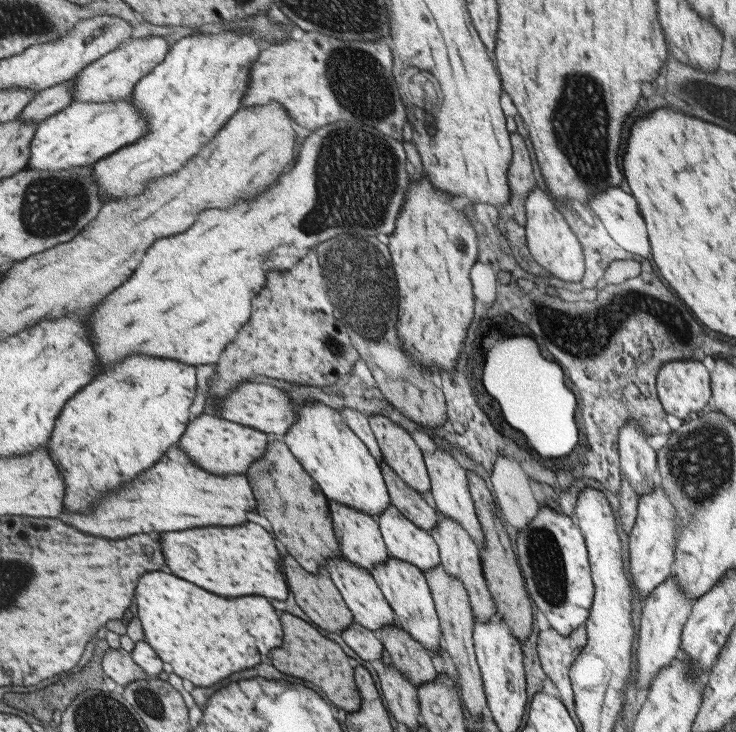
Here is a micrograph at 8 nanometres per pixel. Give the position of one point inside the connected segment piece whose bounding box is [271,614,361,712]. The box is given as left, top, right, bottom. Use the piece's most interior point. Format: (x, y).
(308, 654)

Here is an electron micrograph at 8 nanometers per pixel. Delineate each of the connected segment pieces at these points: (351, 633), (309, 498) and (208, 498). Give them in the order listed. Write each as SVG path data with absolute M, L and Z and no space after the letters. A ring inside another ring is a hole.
M357 621L340 632L341 638L359 658L363 660L377 660L381 656L381 644L371 630L367 630Z
M279 438L279 442L269 444L265 458L261 458L247 476L253 478L253 486L257 490L259 512L273 522L277 538L289 548L289 552L301 562L301 566L317 574L327 566L328 559L339 555L331 502L282 438Z
M169 450L169 458L161 466L153 466L141 482L125 486L119 492L111 492L105 502L97 504L97 514L73 514L65 510L63 522L105 538L127 538L141 532L177 532L197 526L233 526L247 522L251 510L229 508L255 508L257 500L247 476L215 476L195 466L191 458L181 450Z

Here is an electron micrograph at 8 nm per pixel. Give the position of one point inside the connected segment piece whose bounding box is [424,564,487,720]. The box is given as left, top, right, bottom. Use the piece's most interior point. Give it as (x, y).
(451, 601)

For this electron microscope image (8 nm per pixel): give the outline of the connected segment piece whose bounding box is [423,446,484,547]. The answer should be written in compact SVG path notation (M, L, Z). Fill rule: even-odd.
M437 447L433 452L425 452L423 454L425 460L426 471L429 477L430 490L428 492L429 498L432 500L434 510L447 518L453 519L459 523L473 538L473 542L477 547L484 545L484 536L481 536L477 518L473 512L473 504L469 498L469 491L467 490L468 478L465 478L465 470L459 466L459 463L442 447Z

